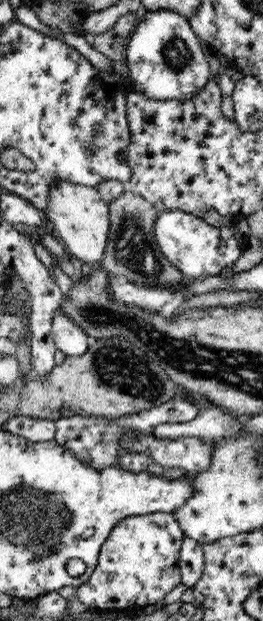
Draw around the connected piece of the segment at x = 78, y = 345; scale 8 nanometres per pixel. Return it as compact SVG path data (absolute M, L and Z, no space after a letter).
M60 308L56 309L52 321L52 336L57 349L66 357L84 355L88 351L88 336L70 317L65 317Z

